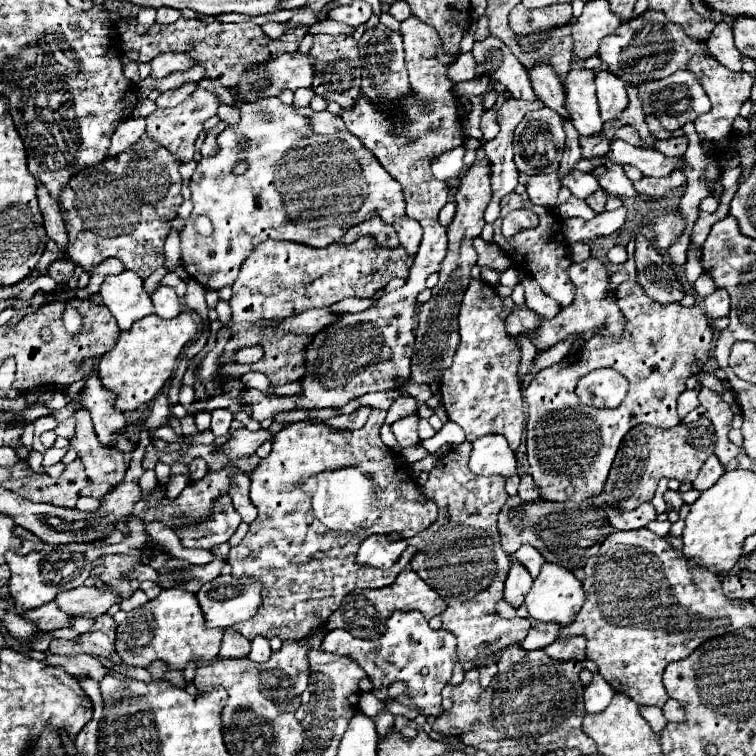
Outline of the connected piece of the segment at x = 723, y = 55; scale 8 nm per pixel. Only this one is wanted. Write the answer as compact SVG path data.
M717 24L717 28L713 30L713 36L709 36L709 40L705 42L709 48L709 54L723 64L725 68L733 70L733 72L741 72L741 58L743 54L737 52L737 46L733 42L733 32L729 28L729 24Z

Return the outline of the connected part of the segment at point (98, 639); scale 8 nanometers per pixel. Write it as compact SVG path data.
M103 614L95 618L95 624L91 632L79 636L77 640L51 640L49 652L59 654L59 656L77 656L77 654L89 654L89 656L99 656L107 658L113 664L121 664L121 658L115 652L115 620L109 614Z

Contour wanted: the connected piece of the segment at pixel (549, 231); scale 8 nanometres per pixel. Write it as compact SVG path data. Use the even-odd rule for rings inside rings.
M537 206L535 210L541 218L537 228L523 230L513 238L501 238L501 240L495 240L495 242L513 258L513 262L517 262L519 266L525 266L531 272L531 278L535 278L539 282L541 290L547 296L555 298L563 306L569 306L573 302L573 296L575 296L575 286L567 276L567 268L573 264L573 260L571 260L569 244L563 238L563 220L557 218L555 212L551 212L543 206L541 208Z

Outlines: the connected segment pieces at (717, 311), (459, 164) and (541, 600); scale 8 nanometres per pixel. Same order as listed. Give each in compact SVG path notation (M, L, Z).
M715 290L713 294L709 294L705 300L703 300L703 306L705 306L705 312L709 318L721 318L721 316L727 316L729 314L729 294L727 290Z
M464 145L448 150L437 157L431 159L431 168L437 178L453 178L459 176L464 165L463 158L466 152Z
M543 564L539 578L535 578L533 588L529 590L527 598L525 598L525 606L529 610L529 618L535 618L537 622L553 622L559 626L567 626L575 620L575 616L579 614L581 606L585 602L585 592L581 582L573 576L573 572L555 566L555 564Z

